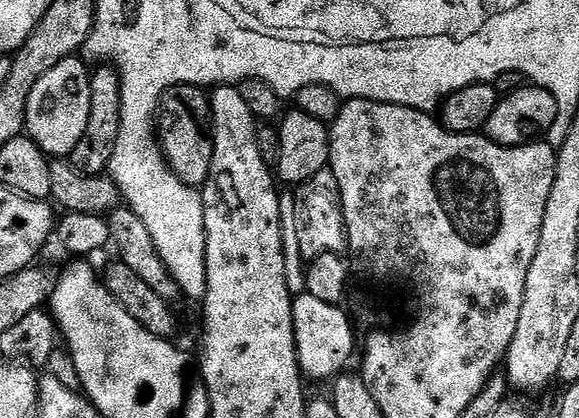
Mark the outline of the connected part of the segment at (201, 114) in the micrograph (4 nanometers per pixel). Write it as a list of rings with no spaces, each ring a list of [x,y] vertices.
[[[172,86],[163,92],[161,104],[157,107],[155,119],[155,133],[161,144],[161,151],[165,154],[165,163],[170,170],[179,176],[187,185],[194,188],[204,187],[211,172],[213,163],[213,136],[211,133],[211,115],[209,112],[210,95],[200,86]]]

